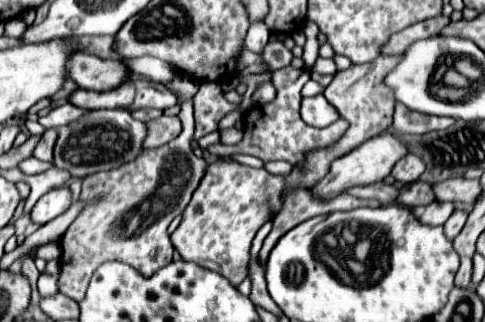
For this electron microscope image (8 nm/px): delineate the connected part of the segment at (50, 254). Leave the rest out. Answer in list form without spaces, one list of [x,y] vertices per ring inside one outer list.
[[[51,243],[51,246],[47,246],[47,251],[43,253],[30,253],[31,258],[35,259],[36,257],[47,259],[47,260],[60,260],[61,248],[58,243]]]

